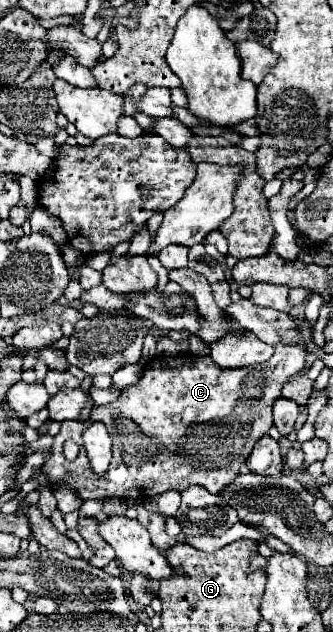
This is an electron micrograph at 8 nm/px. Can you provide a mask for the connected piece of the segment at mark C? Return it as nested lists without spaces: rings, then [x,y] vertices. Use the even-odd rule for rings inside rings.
[[[276,344],[276,352],[270,360],[258,366],[244,366],[242,370],[218,370],[210,356],[194,358],[194,354],[184,356],[156,356],[144,368],[142,378],[126,388],[116,402],[94,406],[92,422],[102,422],[114,442],[114,456],[110,468],[104,476],[92,472],[86,458],[86,450],[80,448],[80,454],[74,462],[64,460],[62,442],[72,438],[82,444],[84,424],[78,420],[64,422],[60,434],[54,436],[52,456],[44,464],[44,474],[52,484],[68,484],[76,490],[82,500],[100,500],[100,498],[134,498],[146,500],[148,496],[164,494],[166,490],[186,490],[190,486],[202,486],[212,494],[224,490],[238,476],[240,466],[250,456],[254,444],[268,434],[272,426],[272,406],[280,398],[282,386],[296,374],[304,370],[306,350],[302,346]],[[198,426],[218,426],[230,442],[226,450],[226,466],[190,466],[190,458],[182,454],[182,438],[188,438],[190,432],[198,432]],[[146,438],[158,438],[158,444],[146,444]]]

